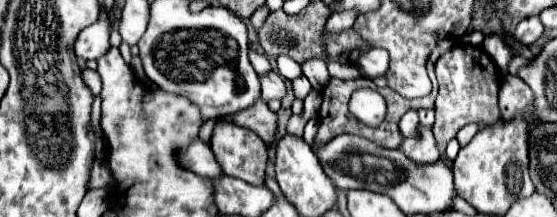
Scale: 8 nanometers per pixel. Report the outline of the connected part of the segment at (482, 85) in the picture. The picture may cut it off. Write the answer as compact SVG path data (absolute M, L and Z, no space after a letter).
M454 45L436 61L436 77L440 83L440 93L436 99L436 123L432 131L438 141L440 153L464 125L468 123L494 125L500 119L500 109L498 109L500 73L496 63L486 55L484 49L472 45L466 47Z

